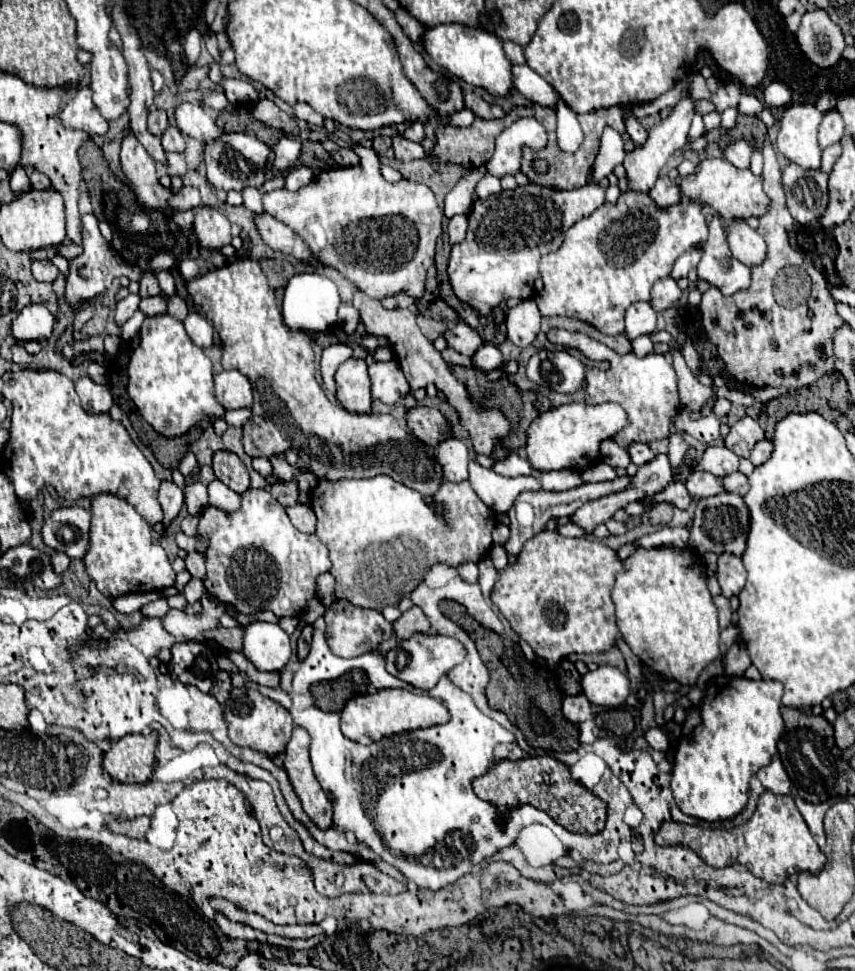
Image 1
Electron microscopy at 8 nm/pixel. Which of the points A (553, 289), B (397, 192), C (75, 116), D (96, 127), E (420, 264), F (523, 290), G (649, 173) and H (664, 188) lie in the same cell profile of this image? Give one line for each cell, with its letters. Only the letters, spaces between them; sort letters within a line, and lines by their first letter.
A
B E
C D
F
G
H

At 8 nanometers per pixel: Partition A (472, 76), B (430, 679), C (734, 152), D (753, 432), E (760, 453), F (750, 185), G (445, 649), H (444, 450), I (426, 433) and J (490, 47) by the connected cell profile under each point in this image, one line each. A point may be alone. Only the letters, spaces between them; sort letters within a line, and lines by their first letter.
A J
B G
C
D
E
F
H
I

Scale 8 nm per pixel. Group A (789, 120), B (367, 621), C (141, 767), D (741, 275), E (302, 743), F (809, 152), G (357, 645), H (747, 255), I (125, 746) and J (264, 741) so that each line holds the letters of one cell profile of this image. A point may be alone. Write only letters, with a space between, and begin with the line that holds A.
A F
B G
C I
D
E
H
J

